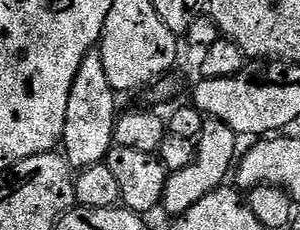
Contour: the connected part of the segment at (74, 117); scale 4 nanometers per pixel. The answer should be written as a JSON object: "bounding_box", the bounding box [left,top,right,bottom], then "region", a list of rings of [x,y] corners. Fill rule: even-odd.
{"bounding_box":[60,49,120,171],"region":[[[101,49],[88,51],[84,60],[80,60],[76,80],[72,80],[72,92],[68,92],[68,116],[64,116],[60,143],[66,161],[75,171],[105,162],[108,152],[114,147],[114,123],[120,113],[114,98],[117,98],[116,92],[112,84],[108,84],[108,76],[104,73]]]}

